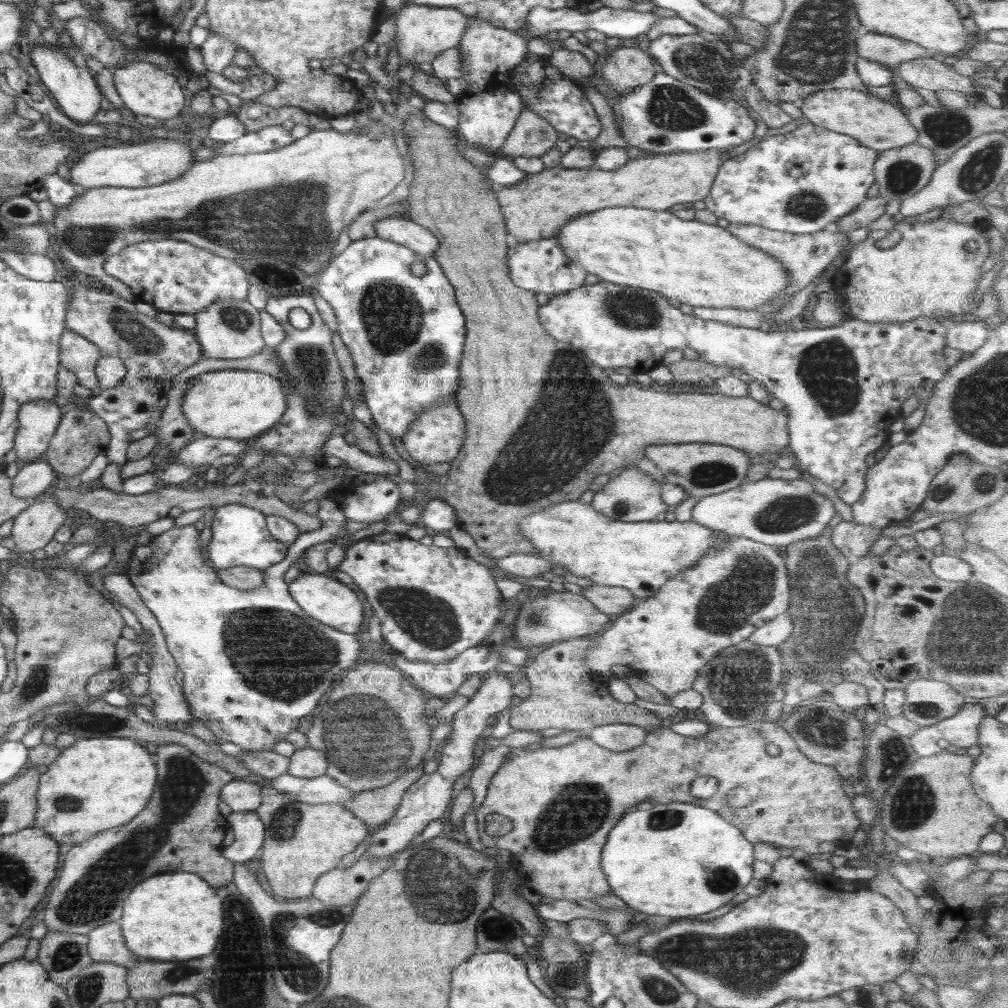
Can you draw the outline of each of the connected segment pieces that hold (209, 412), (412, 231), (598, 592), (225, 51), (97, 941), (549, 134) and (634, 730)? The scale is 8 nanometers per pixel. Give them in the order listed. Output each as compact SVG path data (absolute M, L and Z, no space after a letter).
M218 370L200 374L188 381L190 386L188 390L184 390L186 394L180 402L182 413L194 430L209 437L252 441L254 437L275 426L286 410L286 392L283 390L281 379L270 374L255 370Z
M406 216L380 220L375 225L375 232L379 238L403 245L422 258L434 258L440 247L440 242L432 232Z
M592 584L582 588L580 594L584 595L600 612L611 616L619 616L628 612L634 604L636 597L630 589L621 586L608 586Z
M210 31L208 39L202 45L203 60L207 70L222 73L232 64L238 50L239 48L226 37L222 37L222 34Z
M118 922L96 927L88 934L88 949L95 963L115 963L130 970L130 964L141 958L130 952L126 944Z
M522 102L520 116L500 152L510 159L518 156L540 157L556 147L558 140L558 131L542 116L526 110Z
M608 724L587 731L598 747L613 752L632 751L645 742L649 729L632 724Z

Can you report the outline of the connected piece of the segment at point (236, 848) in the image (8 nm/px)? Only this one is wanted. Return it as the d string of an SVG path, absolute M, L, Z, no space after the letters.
M234 812L227 816L230 829L234 831L234 841L223 848L223 857L234 862L244 863L260 855L260 850L266 835L264 824L258 819L258 814L252 812Z

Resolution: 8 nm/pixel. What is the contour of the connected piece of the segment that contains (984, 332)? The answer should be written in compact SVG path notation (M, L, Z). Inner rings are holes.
M972 320L949 323L945 334L945 345L972 354L986 343L992 323Z

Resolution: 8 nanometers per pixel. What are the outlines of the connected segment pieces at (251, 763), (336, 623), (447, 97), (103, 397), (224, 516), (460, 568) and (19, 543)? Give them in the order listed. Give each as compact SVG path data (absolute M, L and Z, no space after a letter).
M272 750L248 751L236 757L237 762L248 768L252 773L268 779L276 778L288 772L290 760L288 757Z
M304 572L290 581L288 588L292 598L308 613L308 616L348 634L360 630L364 621L364 604L353 586L342 583L329 573Z
M401 64L397 78L403 80L407 86L410 86L428 101L452 104L457 99L448 91L445 81L436 78L433 74L428 75L422 72L419 65Z
M74 281L70 304L68 304L67 330L80 333L99 346L104 357L117 357L127 367L127 376L118 386L98 390L85 401L109 428L111 439L105 450L108 462L122 467L127 463L126 449L130 444L130 431L140 430L148 424L156 424L166 408L168 393L174 379L185 368L204 358L201 345L190 329L167 326L157 318L140 316L132 302L119 294L96 290L87 284Z
M252 507L218 508L210 530L212 540L204 548L205 557L212 562L217 570L232 568L232 566L252 566L256 570L266 570L270 566L284 560L285 545L276 540L267 528L266 515Z
M380 533L350 546L334 573L336 571L352 577L354 587L363 592L380 622L383 640L396 654L412 662L444 664L466 649L482 645L484 638L494 632L501 614L503 597L496 587L492 570L456 546L440 548L421 544L403 533Z
M42 497L16 516L9 537L14 541L15 550L31 553L50 543L64 522L66 512L58 505L58 499Z

